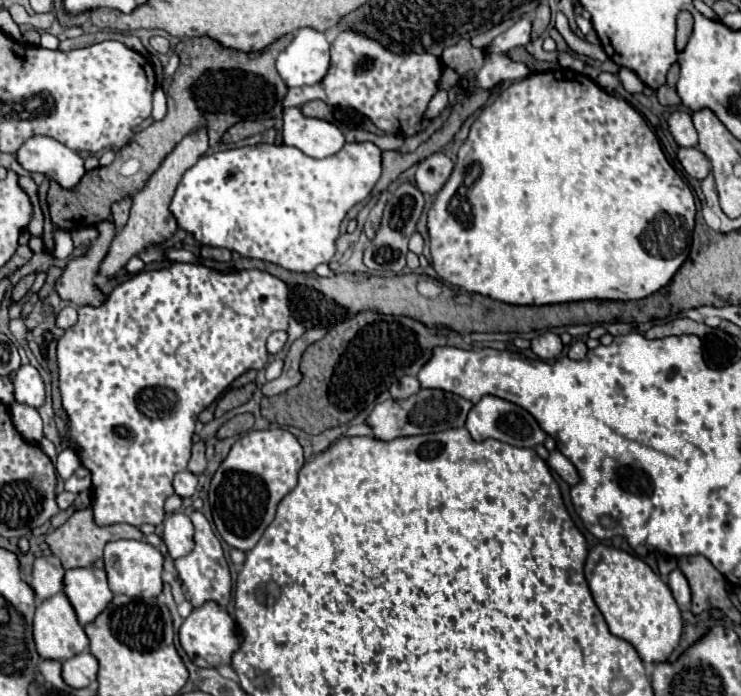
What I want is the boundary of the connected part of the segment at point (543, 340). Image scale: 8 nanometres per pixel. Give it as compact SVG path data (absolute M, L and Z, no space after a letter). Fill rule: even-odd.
M543 333L531 341L531 351L541 359L555 359L563 351L563 343L555 333Z

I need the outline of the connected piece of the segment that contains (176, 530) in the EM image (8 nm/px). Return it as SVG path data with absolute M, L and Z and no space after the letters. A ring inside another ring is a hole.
M175 511L165 517L163 541L173 559L185 557L193 549L193 525L183 511Z

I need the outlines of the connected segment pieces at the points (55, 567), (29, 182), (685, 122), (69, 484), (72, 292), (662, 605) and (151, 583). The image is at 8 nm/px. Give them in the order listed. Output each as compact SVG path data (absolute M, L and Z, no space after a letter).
M37 557L33 565L33 581L31 587L37 595L37 599L49 599L55 593L63 591L63 565L59 557Z
M21 177L19 179L19 185L27 191L27 195L29 195L29 199L31 199L31 203L33 203L33 207L37 209L39 207L39 197L37 197L37 183L31 179L31 177Z
M675 111L667 123L669 123L669 131L679 147L695 147L697 145L697 133L695 133L689 113Z
M81 465L67 481L65 481L65 491L71 493L81 493L81 491L89 491L91 489L91 473Z
M103 221L99 223L97 229L99 229L99 237L91 241L87 253L77 259L71 259L63 275L55 283L55 291L59 293L59 297L79 307L83 305L97 307L105 301L105 295L95 285L95 277L115 237L115 225L109 221Z
M595 545L589 551L585 577L611 633L631 643L643 663L655 665L667 661L679 645L683 631L681 611L669 585L639 557L605 545Z
M111 541L105 547L105 571L113 593L129 597L157 597L163 591L163 555L145 541Z

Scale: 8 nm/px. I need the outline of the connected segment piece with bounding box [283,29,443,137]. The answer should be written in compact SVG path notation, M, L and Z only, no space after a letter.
M341 29L331 43L331 67L325 79L311 87L291 87L283 99L283 107L301 107L307 101L321 99L327 105L351 107L367 115L381 131L401 137L415 137L433 121L423 119L431 97L439 91L443 65L431 53L391 53L379 41L355 33L355 29Z

